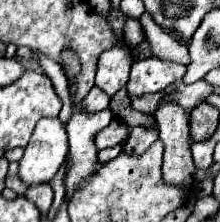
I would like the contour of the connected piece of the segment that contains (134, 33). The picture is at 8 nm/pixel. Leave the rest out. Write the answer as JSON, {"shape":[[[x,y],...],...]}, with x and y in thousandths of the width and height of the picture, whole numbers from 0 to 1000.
{"shape":[[[577,86],[568,104],[568,194],[586,212],[623,203],[623,185],[641,185],[641,104],[623,86]]]}

